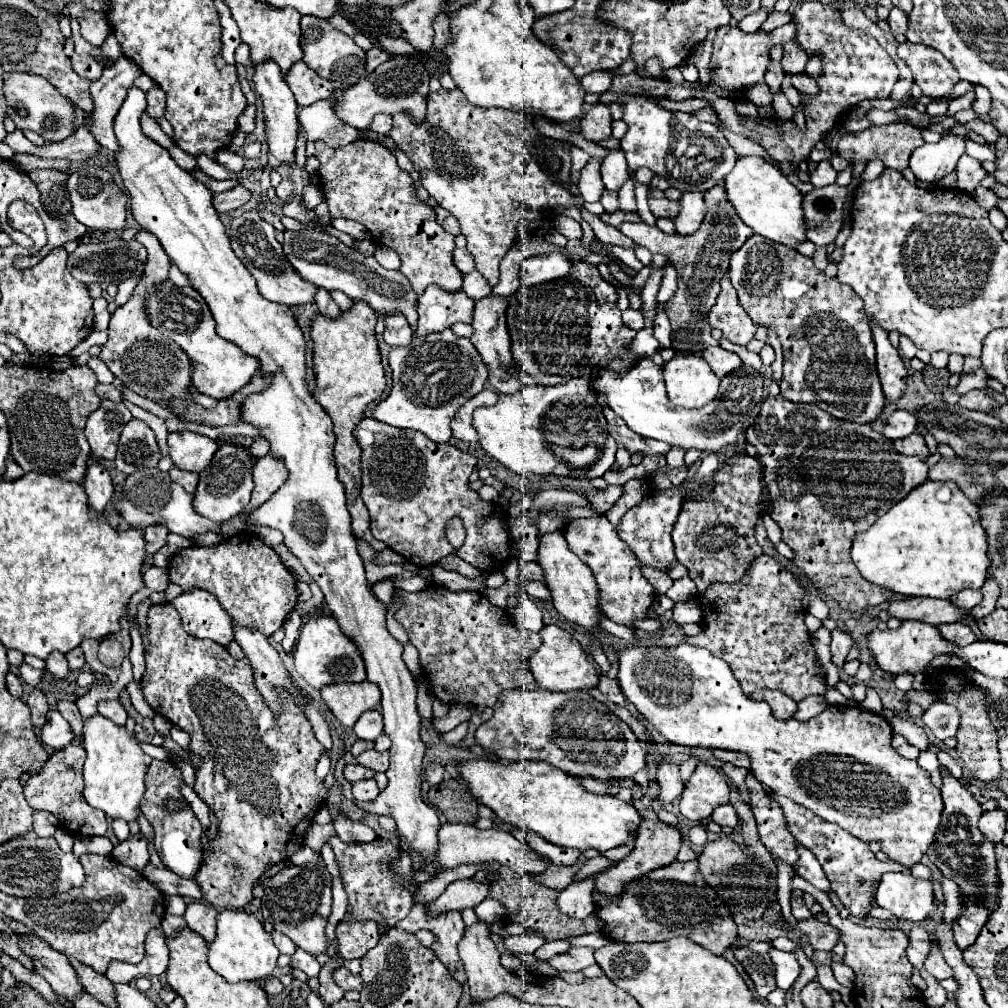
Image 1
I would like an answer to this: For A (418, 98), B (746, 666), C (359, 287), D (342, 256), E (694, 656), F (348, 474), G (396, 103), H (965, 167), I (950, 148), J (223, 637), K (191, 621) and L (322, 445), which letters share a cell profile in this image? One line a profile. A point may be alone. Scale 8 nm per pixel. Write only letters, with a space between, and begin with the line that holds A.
A G
B
C D
E
F
H
I
J K
L

